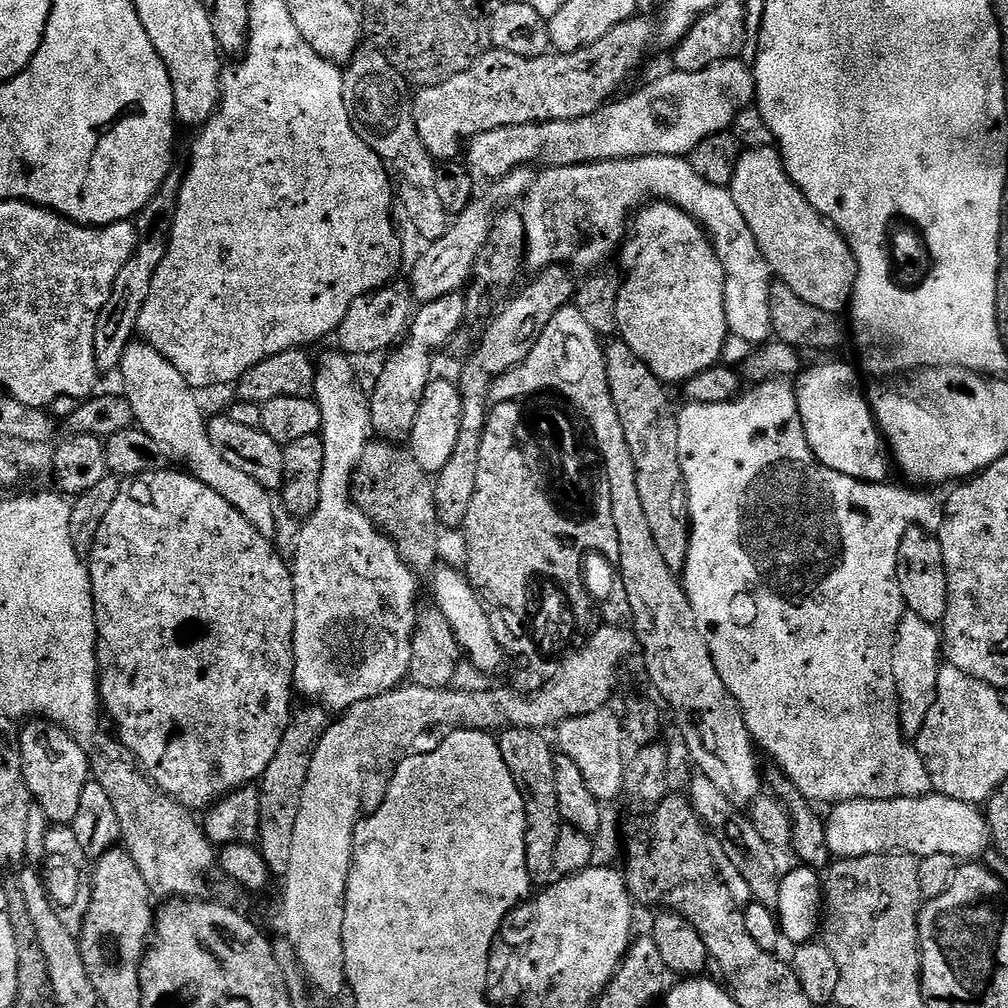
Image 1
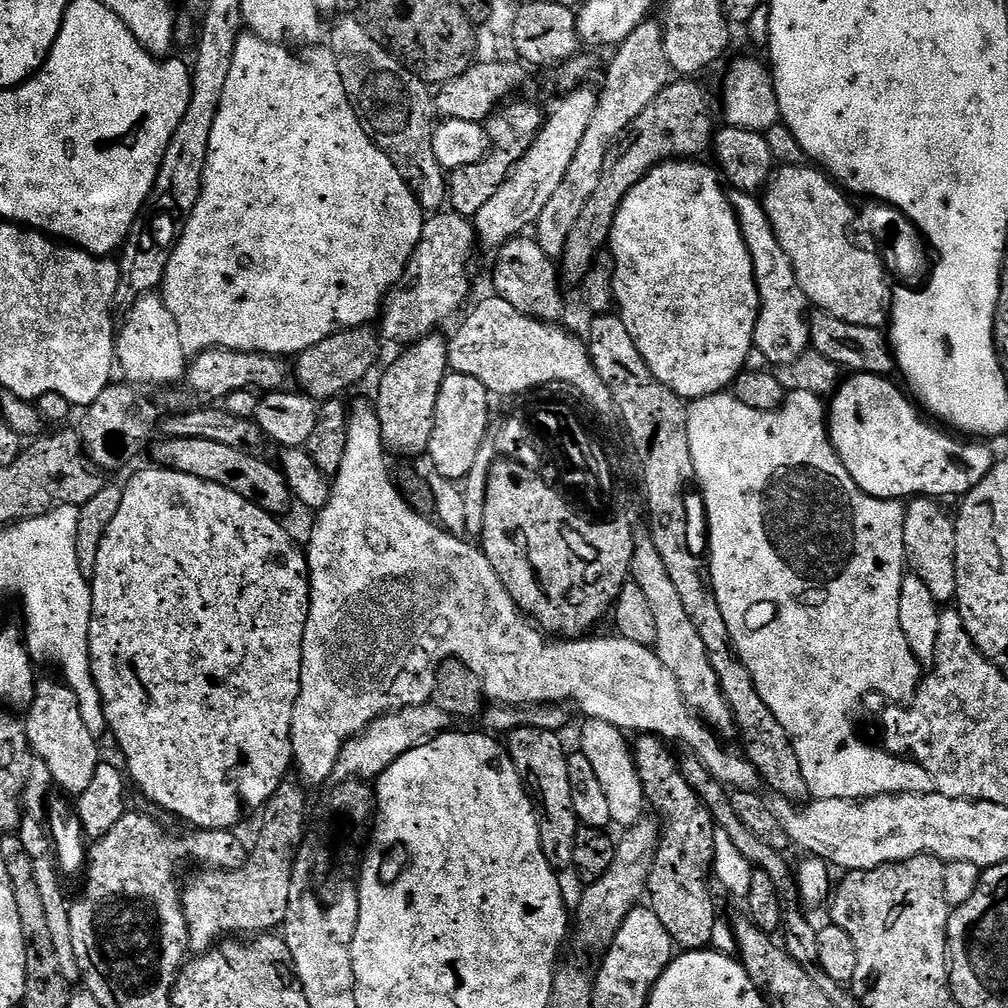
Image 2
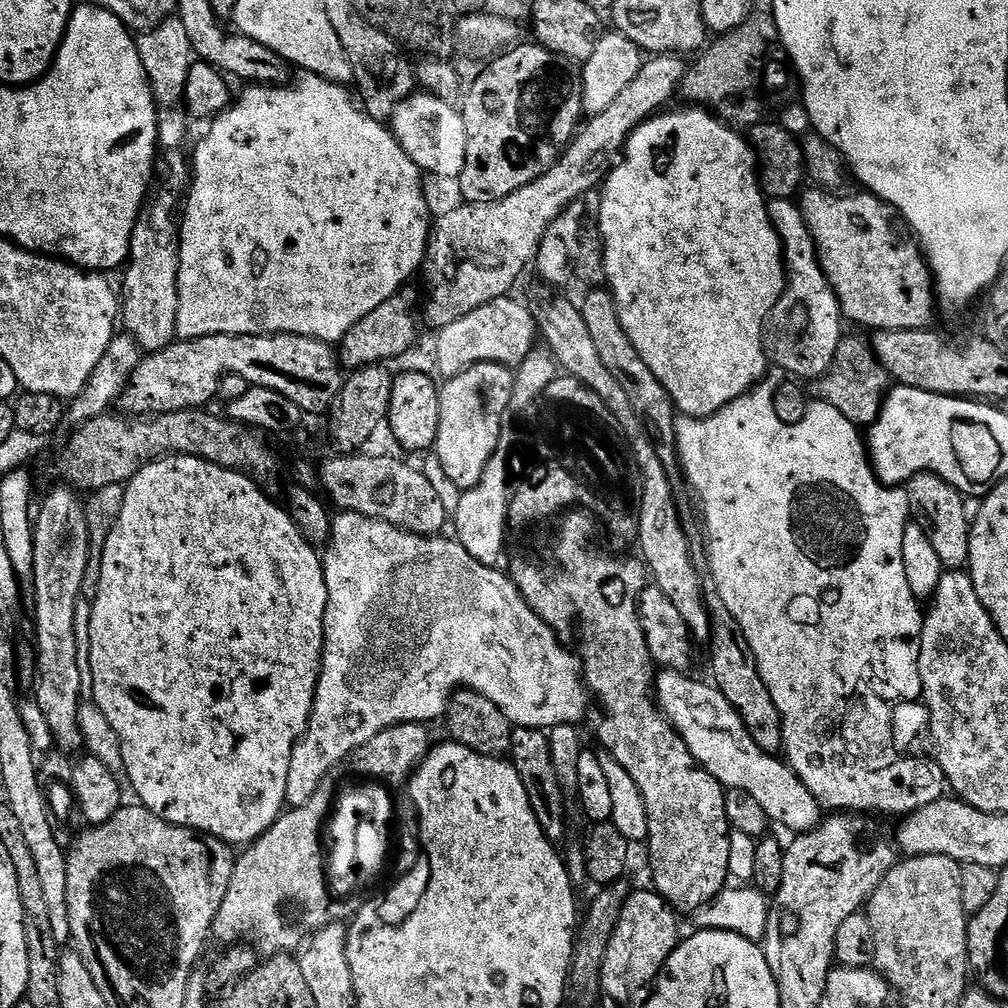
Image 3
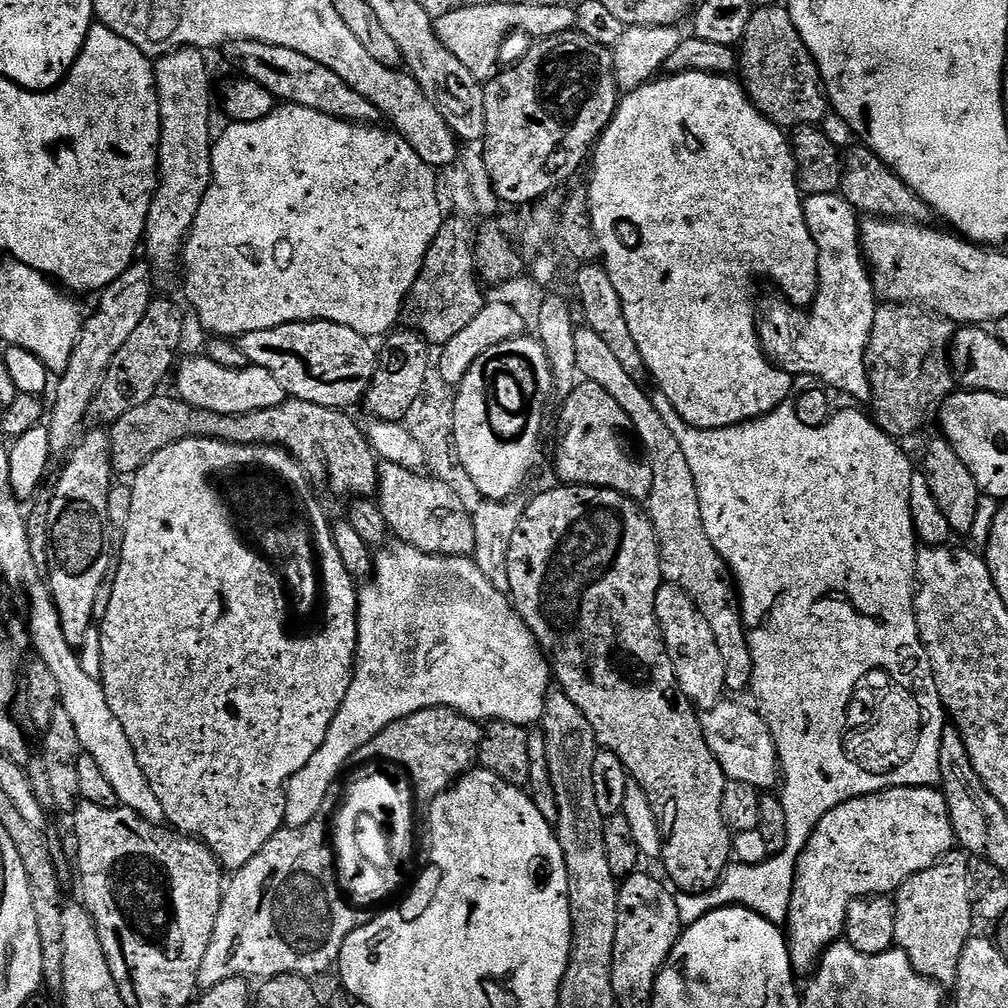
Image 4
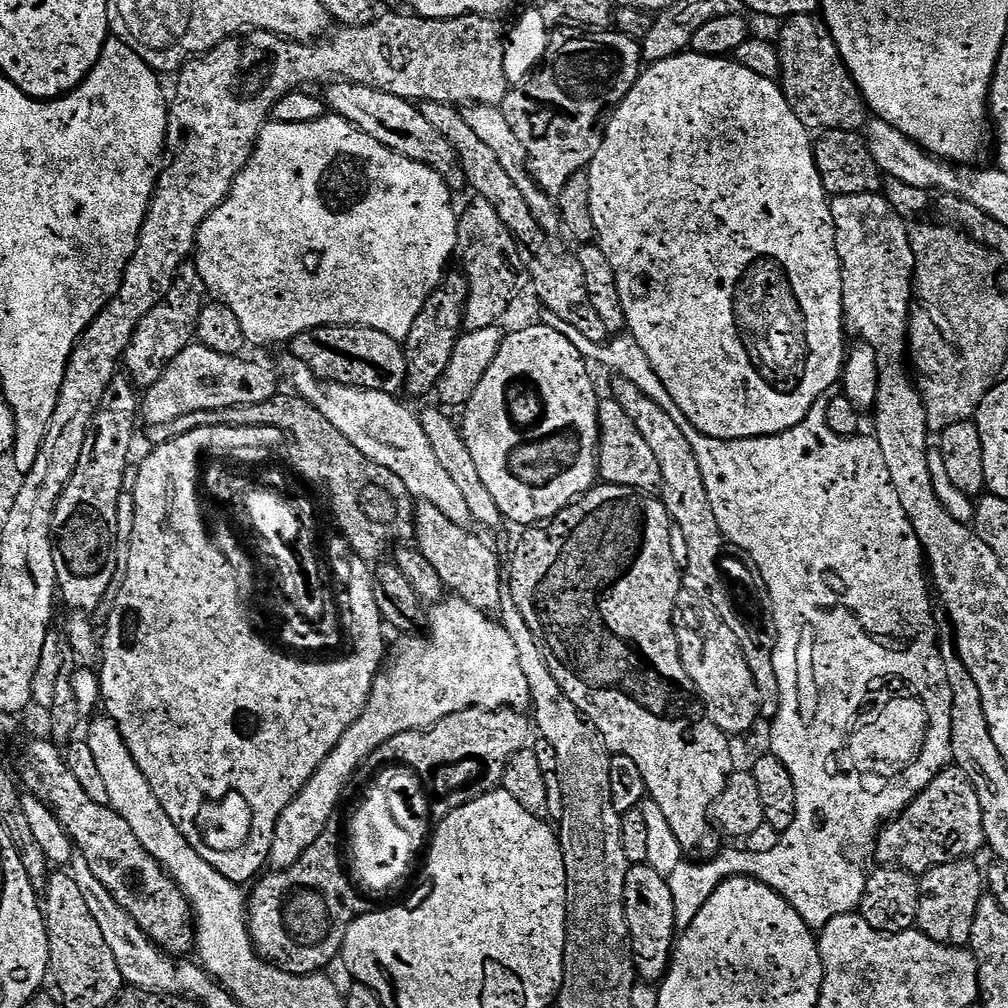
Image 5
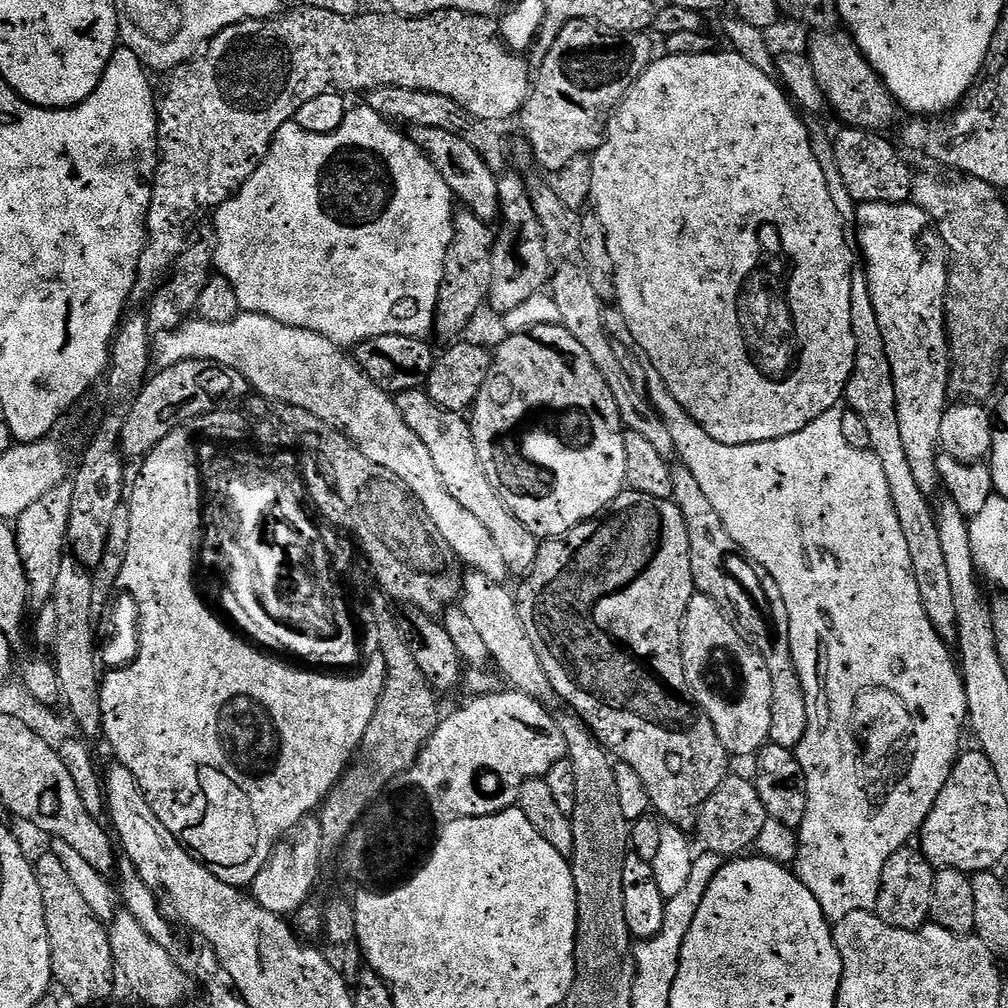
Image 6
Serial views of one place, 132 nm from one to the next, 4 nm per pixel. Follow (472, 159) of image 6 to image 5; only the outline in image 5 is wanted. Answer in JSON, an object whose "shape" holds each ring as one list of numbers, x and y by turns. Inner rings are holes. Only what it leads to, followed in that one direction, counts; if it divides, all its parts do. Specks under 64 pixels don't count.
{"shape":[[332,82,325,88,328,89,322,92,322,99,326,105,327,111,331,113,331,115,339,116,345,125,351,126,357,133,374,138,384,148,394,150,414,162,422,162,426,166,430,166,439,176,444,178,449,188,459,190,460,187,462,189,465,187,464,169,461,168,455,152,452,151,448,142,448,137,441,134,435,124,426,122,426,118,413,101,403,100,402,97,397,96,396,93,375,87,371,84]]}

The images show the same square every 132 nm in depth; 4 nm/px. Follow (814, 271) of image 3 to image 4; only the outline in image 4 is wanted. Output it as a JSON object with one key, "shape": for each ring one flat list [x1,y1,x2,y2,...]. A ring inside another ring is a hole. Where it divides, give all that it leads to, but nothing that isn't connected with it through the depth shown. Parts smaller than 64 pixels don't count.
{"shape":[[839,194,808,196,804,200,804,217,818,250,820,284,811,301,809,316,803,321,808,331,808,349,788,356,788,360,796,360,796,364,790,365,787,371,817,376,825,389,867,401,872,394,872,384,868,381,866,357,878,311,878,296,860,247,861,217]]}

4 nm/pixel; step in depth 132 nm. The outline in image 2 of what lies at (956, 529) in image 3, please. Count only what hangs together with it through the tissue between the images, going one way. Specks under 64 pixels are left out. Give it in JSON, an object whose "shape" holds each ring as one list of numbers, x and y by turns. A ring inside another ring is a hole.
{"shape":[[912,498,904,509,904,554,909,569,922,582,926,582,926,590,936,599,936,603,944,606,956,598,956,567,954,566,954,534,956,521,939,508,932,498]]}

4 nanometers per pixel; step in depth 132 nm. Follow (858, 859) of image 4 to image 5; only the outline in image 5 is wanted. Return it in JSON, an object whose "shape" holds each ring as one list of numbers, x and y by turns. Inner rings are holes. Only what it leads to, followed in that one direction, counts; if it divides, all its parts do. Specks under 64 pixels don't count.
{"shape":[[942,770,912,801,908,809,897,820,879,829,874,845,874,856,880,859,879,863,891,866,902,872,911,872,920,878,931,868,949,864,955,860,966,860,975,857,976,851,985,847,984,827,982,826,982,806,978,806,978,794,974,786,959,771]]}

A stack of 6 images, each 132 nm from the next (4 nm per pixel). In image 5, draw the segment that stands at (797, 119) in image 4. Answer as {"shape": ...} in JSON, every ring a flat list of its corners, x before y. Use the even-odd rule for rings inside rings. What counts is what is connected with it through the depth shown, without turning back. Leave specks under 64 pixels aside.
{"shape":[[797,16,791,22,785,23,783,28,784,33,781,34,780,40,778,39,778,83,783,88,786,102,790,110,794,110,798,122,802,122,802,126,812,134,859,133,860,127,870,120,868,105,864,103,864,95,853,82,852,75,838,59,836,46,818,23,817,17]]}

